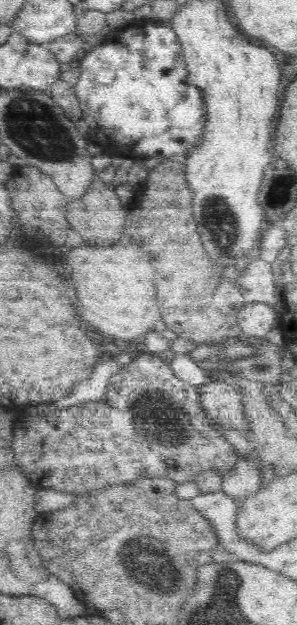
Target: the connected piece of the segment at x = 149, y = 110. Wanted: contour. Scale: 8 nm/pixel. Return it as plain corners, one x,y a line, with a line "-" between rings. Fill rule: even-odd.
153,18
145,22
133,22
118,39
99,46
88,47
83,59
76,61
80,70
75,83
82,119
92,131
94,141
103,152
112,156
144,158
162,157
176,159
199,142
206,123
203,93
199,87
187,82
187,65
181,43
169,20

